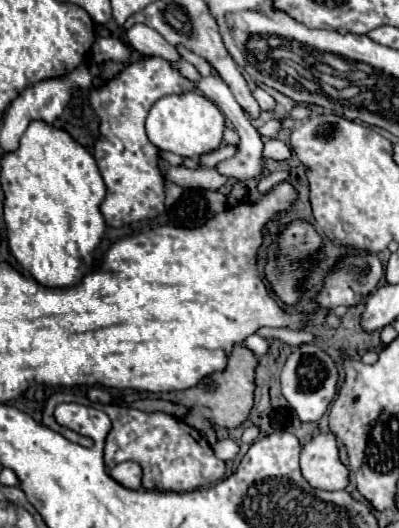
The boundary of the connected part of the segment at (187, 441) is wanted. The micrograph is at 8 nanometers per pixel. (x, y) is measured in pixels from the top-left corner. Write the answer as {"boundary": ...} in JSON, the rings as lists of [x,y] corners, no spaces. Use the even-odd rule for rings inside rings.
{"boundary":[[[52,394],[46,400],[44,406],[44,426],[48,426],[50,430],[62,434],[64,438],[86,446],[86,438],[76,436],[74,432],[66,430],[64,426],[60,426],[54,420],[54,408],[62,402],[80,402],[80,404],[88,404],[88,406],[96,406],[98,410],[106,412],[112,420],[112,430],[106,436],[106,448],[104,448],[104,462],[106,468],[114,468],[120,462],[126,460],[134,460],[142,466],[142,488],[146,490],[162,490],[162,492],[188,492],[200,486],[210,486],[214,482],[218,482],[224,472],[226,466],[222,460],[218,460],[208,444],[208,440],[194,428],[190,428],[186,422],[162,414],[162,412],[154,412],[154,414],[146,414],[134,408],[124,408],[124,406],[114,406],[114,404],[98,404],[98,402],[90,402],[84,396],[74,396],[74,394]]]}

